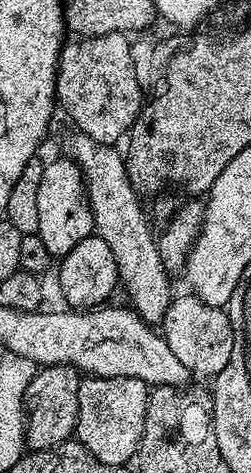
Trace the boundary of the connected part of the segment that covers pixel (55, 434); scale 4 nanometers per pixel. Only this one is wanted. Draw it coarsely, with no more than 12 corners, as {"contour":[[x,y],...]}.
{"contour":[[33,373],[24,393],[25,443],[45,450],[73,437],[81,373]]}

